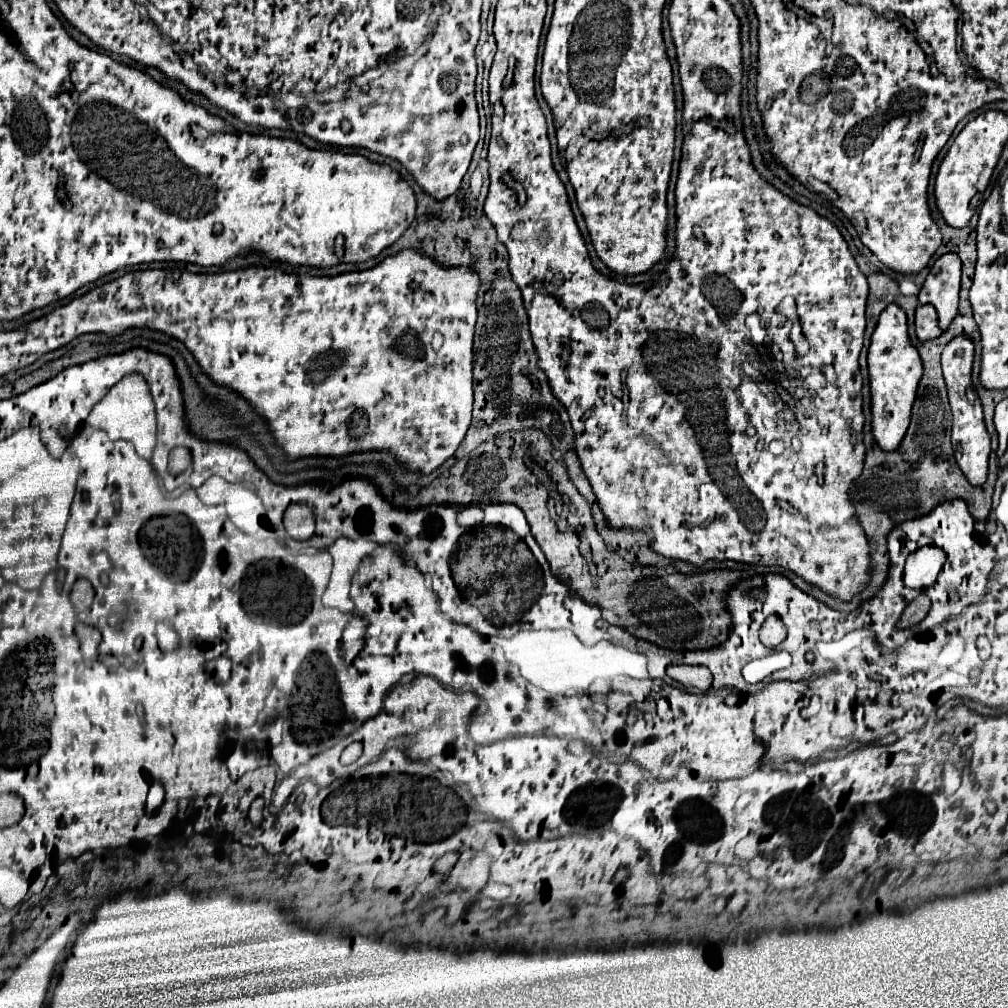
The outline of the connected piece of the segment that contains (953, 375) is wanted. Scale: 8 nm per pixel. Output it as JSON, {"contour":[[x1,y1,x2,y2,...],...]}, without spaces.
{"contour":[[966,336,952,338,944,352,942,352,942,372,944,380,948,386,948,398,950,398,950,408,952,408,952,446,954,446,954,456,968,478,972,486,982,486,986,482,988,474,988,456,990,456,990,436,984,428,984,416,982,416,982,404,972,388,972,360,974,360,974,344]]}

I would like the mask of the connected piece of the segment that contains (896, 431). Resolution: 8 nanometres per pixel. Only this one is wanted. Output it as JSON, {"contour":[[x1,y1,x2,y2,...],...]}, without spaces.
{"contour":[[890,304,878,318,868,350,868,378,872,436,882,450,896,450,910,424,910,410,916,398,918,382,922,378,922,360,918,350,908,340,906,314,898,304]]}

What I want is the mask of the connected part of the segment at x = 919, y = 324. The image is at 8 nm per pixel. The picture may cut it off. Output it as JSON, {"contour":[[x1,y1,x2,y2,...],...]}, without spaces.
{"contour":[[924,304,916,308,916,336,920,342,928,342,932,338,938,338,942,332,938,330,938,316,934,306]]}

